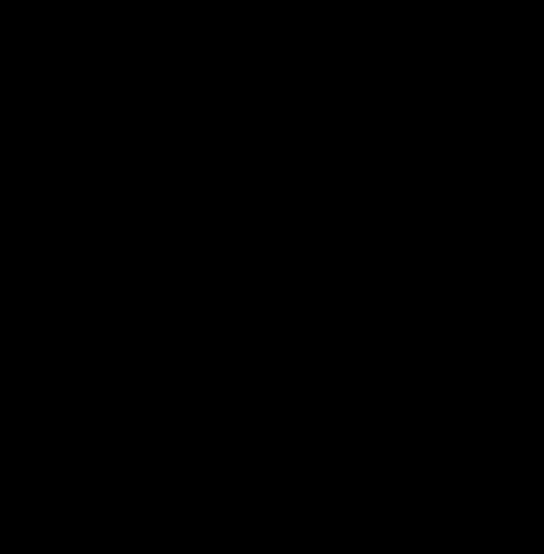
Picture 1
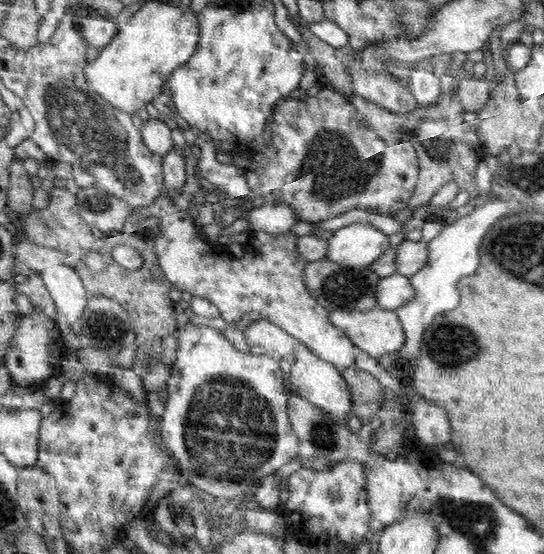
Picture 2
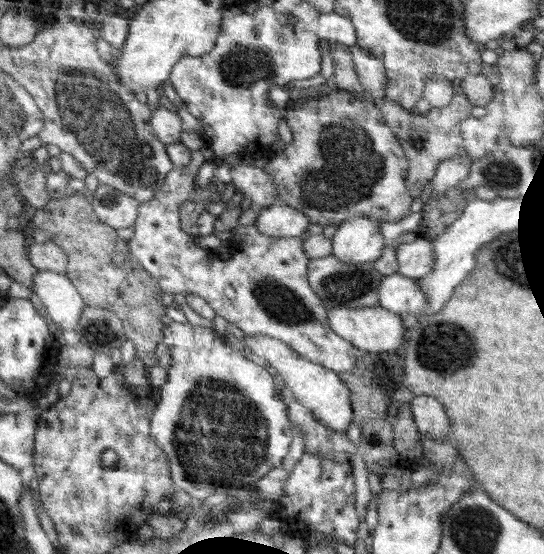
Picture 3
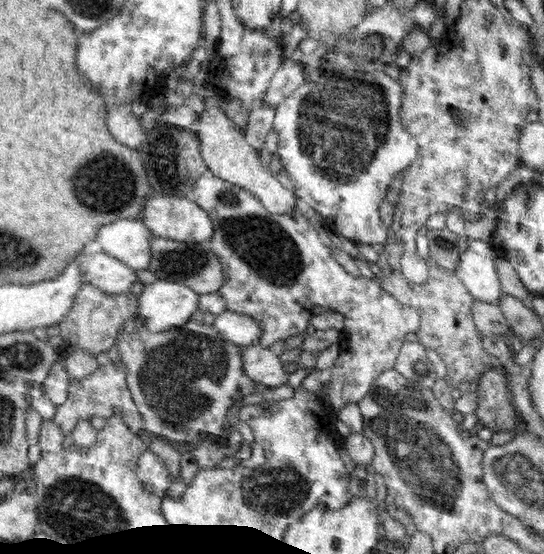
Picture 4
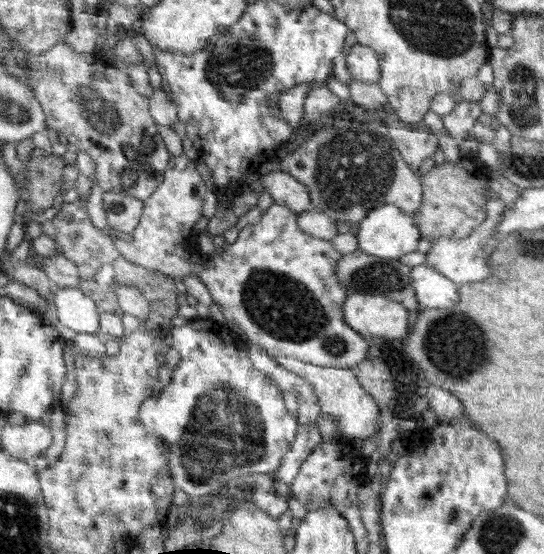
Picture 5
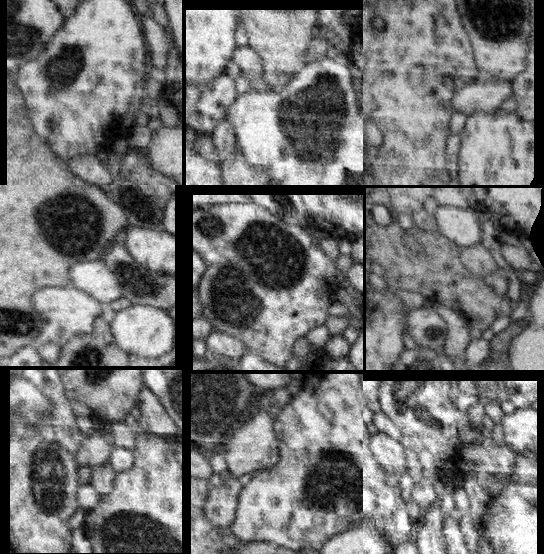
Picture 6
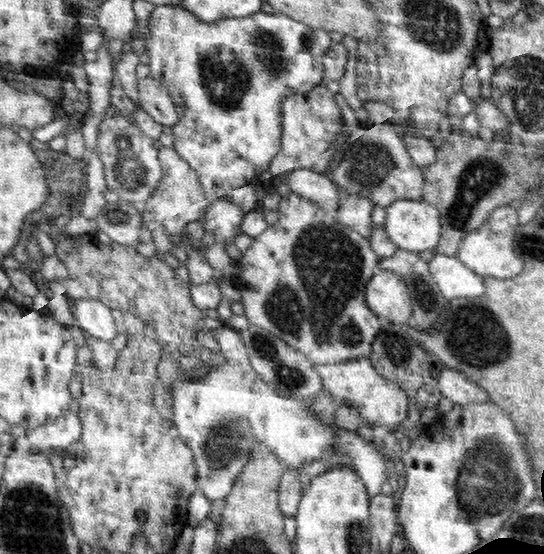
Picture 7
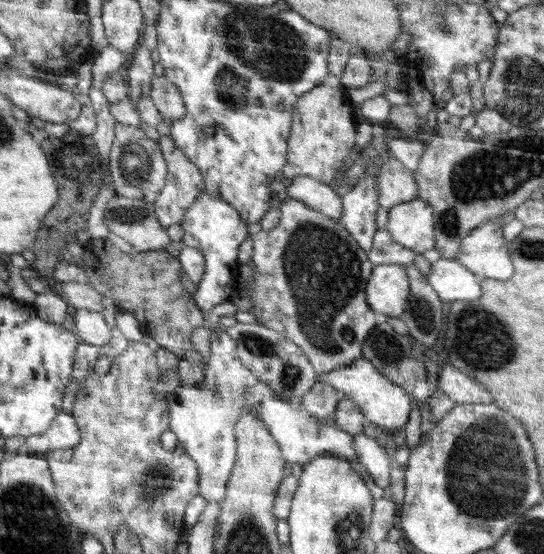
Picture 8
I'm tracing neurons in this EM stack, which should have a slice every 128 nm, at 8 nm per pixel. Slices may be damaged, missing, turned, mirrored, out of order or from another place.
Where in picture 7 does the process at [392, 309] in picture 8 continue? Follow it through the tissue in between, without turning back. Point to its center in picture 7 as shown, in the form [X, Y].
[386, 294]

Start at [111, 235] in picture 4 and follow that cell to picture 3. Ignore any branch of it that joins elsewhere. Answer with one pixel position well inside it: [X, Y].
[401, 294]

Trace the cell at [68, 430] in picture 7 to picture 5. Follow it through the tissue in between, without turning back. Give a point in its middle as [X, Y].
[29, 442]

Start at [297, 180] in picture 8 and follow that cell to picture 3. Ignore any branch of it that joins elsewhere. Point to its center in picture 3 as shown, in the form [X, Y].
[255, 183]

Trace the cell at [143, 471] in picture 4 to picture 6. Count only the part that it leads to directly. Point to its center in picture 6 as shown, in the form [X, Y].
[218, 506]

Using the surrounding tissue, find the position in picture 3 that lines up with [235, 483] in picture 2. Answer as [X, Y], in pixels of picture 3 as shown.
[225, 487]

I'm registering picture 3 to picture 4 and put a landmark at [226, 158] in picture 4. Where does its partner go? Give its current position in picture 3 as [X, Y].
[333, 389]

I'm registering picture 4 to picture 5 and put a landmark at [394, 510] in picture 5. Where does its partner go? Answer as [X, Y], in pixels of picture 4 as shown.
[180, 30]

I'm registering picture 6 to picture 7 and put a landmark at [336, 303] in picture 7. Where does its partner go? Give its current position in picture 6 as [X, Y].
[223, 263]

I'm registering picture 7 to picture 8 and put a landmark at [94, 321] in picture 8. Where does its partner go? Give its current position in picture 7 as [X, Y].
[100, 318]

